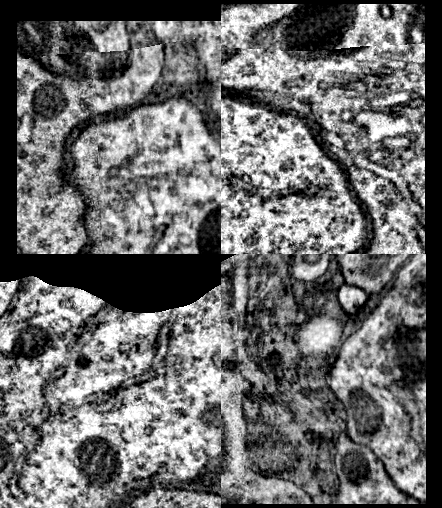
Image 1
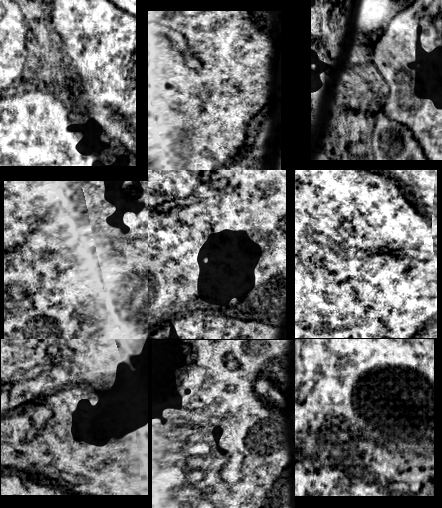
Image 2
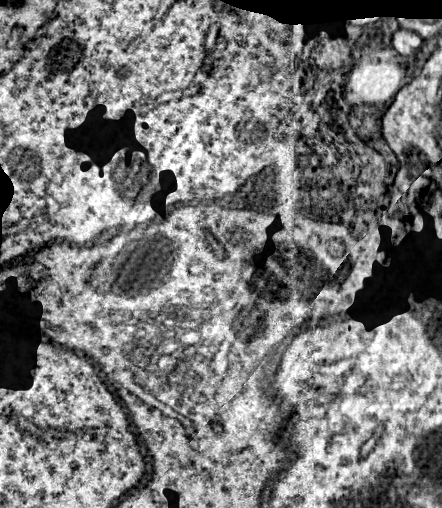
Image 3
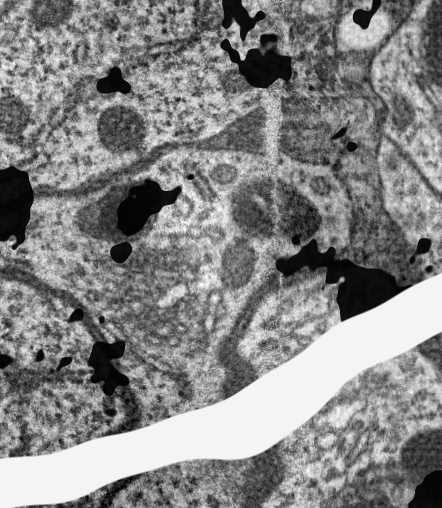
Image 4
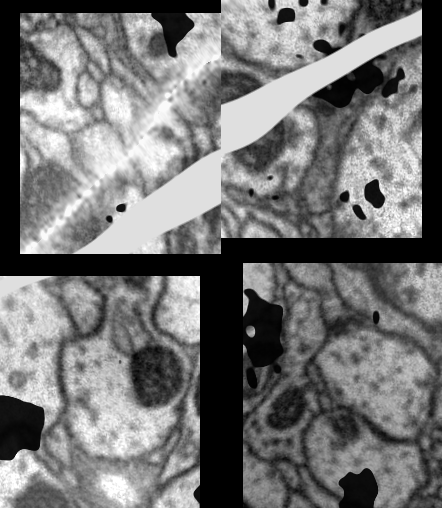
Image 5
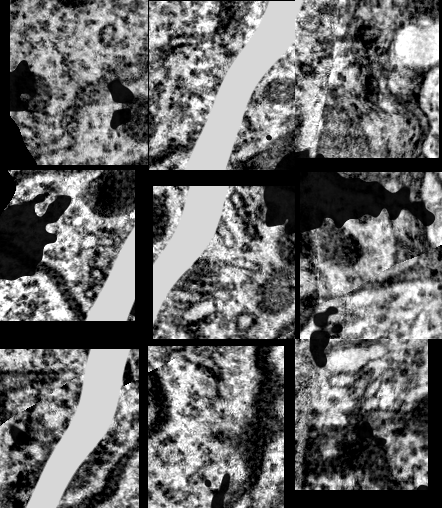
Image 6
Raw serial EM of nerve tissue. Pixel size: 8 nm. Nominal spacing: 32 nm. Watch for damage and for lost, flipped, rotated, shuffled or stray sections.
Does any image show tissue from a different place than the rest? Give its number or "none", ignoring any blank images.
5

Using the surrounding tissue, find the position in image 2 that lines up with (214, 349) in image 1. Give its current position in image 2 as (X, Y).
(259, 177)

